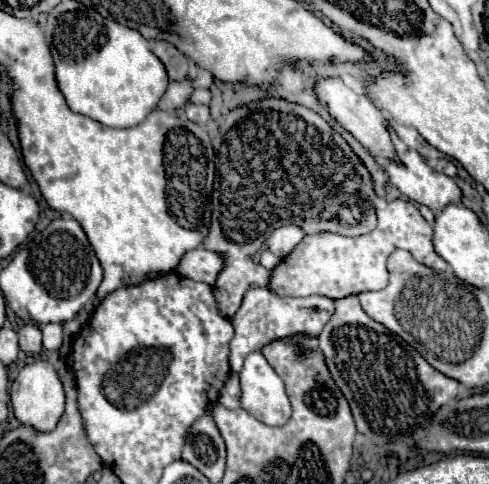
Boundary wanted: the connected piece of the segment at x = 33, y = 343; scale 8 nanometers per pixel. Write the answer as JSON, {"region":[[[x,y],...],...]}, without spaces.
{"region":[[[25,324],[19,330],[19,348],[27,354],[39,354],[43,344],[41,344],[41,330],[35,324]]]}

